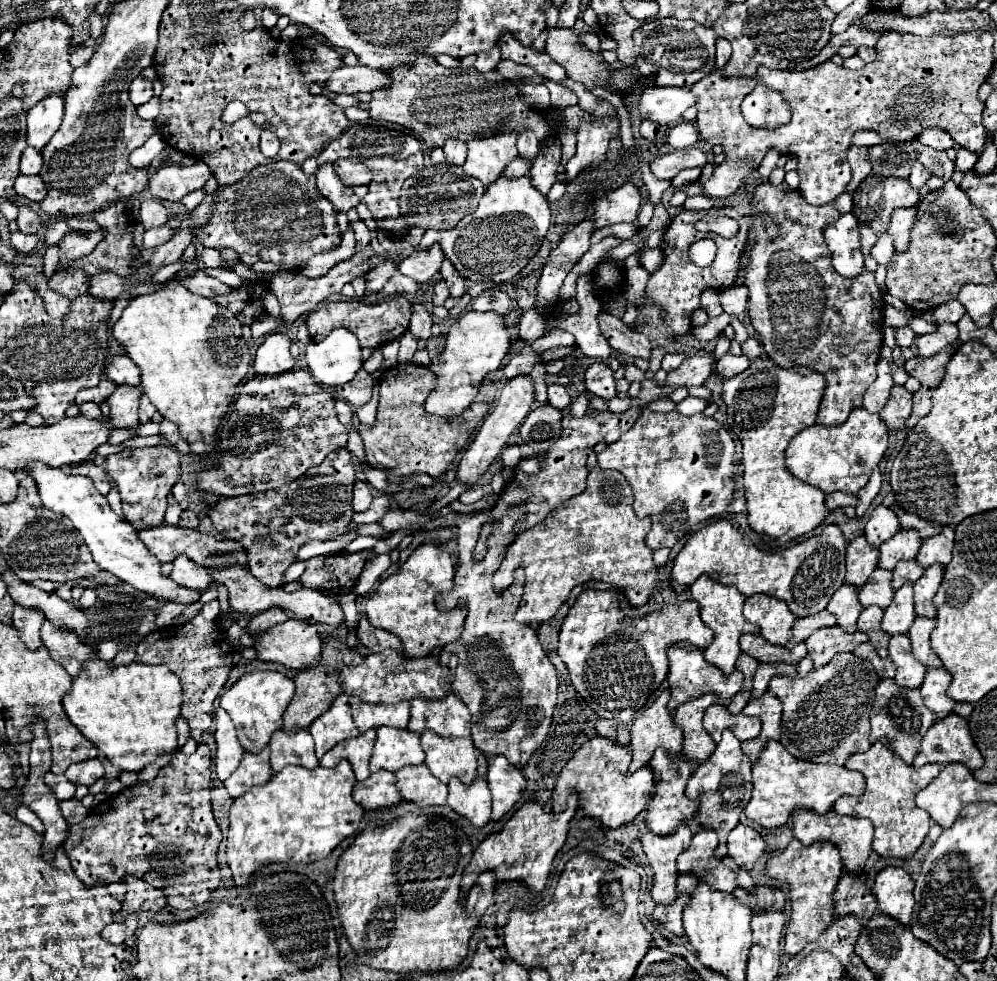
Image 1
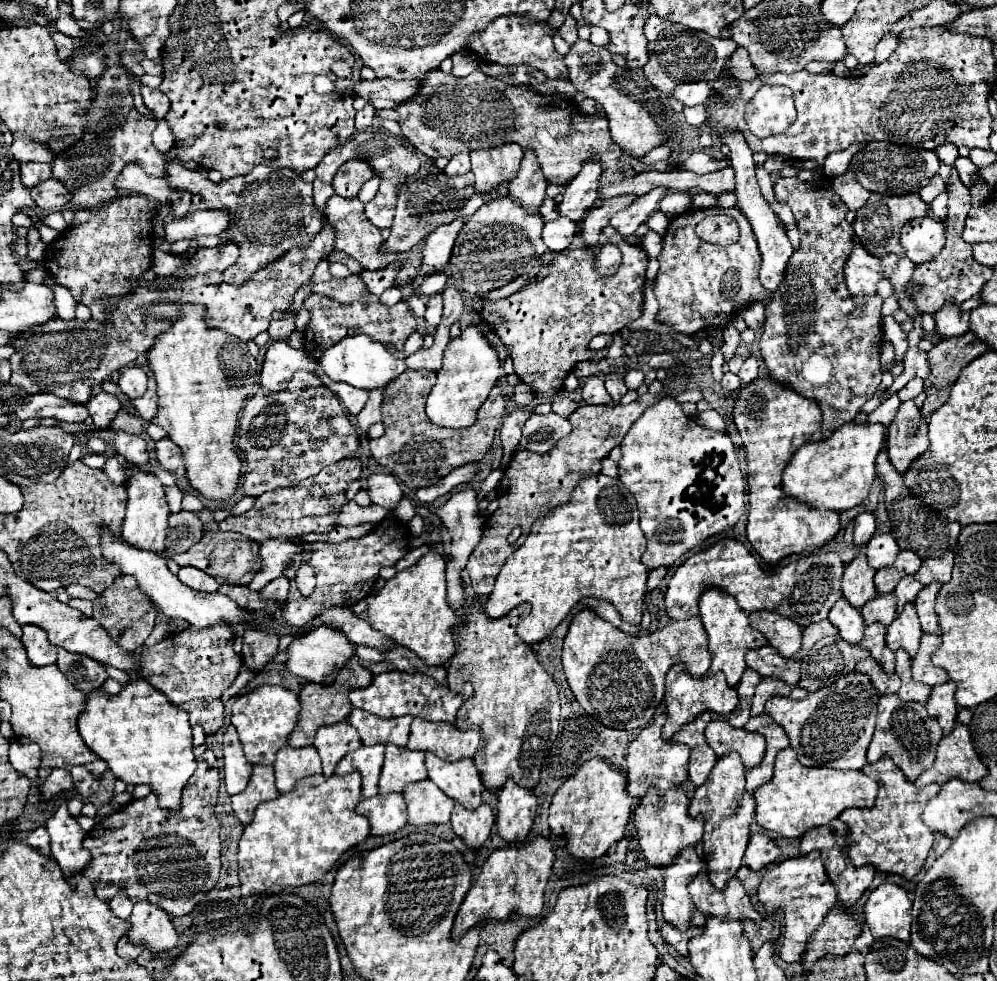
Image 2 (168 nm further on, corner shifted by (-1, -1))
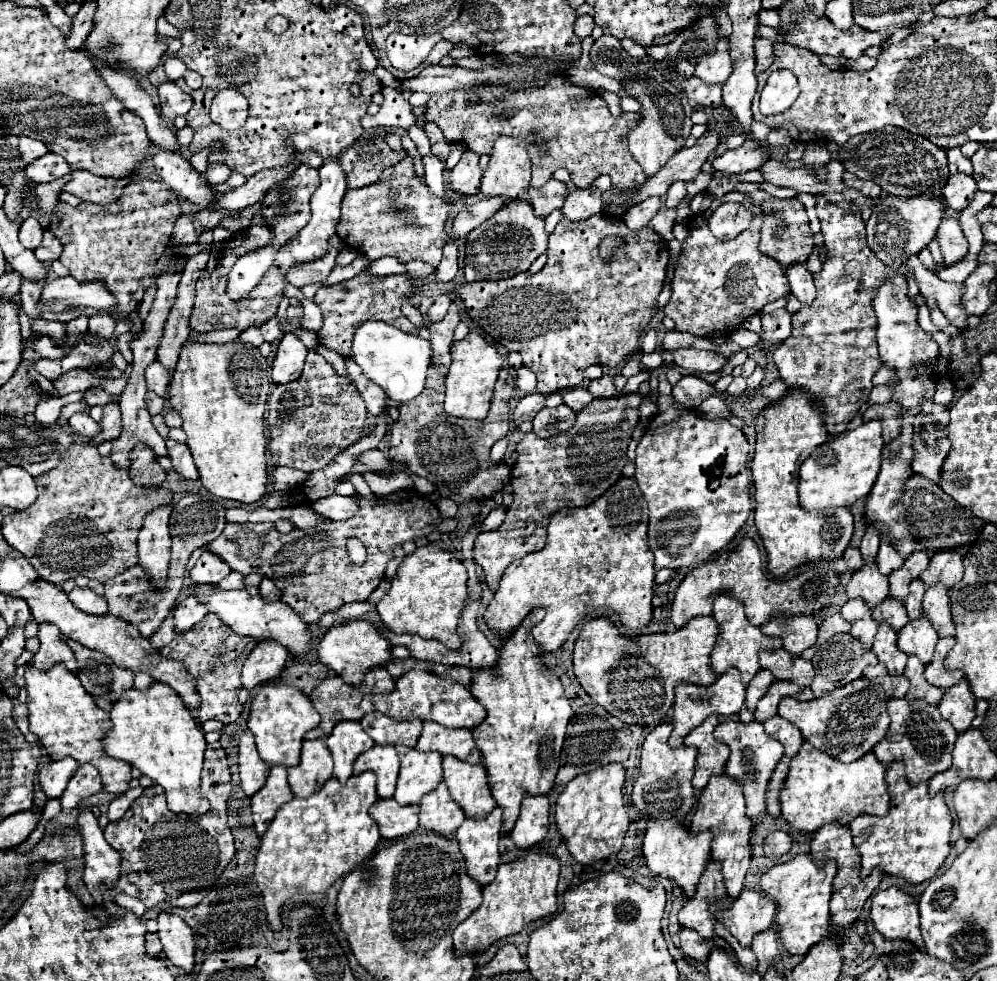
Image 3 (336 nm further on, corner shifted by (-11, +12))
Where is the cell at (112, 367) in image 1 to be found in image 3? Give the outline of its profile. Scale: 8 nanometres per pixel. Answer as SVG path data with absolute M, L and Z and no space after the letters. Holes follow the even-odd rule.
M151 363L145 369L145 381L147 381L147 389L157 393L159 397L165 397L167 393L167 385L169 385L169 373L161 363Z

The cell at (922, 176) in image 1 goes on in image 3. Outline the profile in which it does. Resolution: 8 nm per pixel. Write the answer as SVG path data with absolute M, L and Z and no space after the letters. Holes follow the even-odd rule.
M955 173L947 179L947 183L943 187L943 197L951 209L961 211L973 199L975 191L977 191L977 185L975 185L973 177Z

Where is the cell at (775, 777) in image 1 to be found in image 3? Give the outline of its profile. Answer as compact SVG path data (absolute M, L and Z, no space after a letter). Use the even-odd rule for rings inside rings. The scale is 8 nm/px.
M803 743L801 751L791 759L789 773L779 791L779 803L781 817L805 833L813 833L831 821L849 825L853 817L861 813L885 815L889 811L885 767L873 753L847 765L827 753L819 753L813 745Z

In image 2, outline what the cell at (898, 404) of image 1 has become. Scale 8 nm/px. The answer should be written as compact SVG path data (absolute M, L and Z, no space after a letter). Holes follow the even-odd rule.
M917 418L911 422L893 422L889 426L887 454L899 474L905 474L911 462L915 462L915 458L925 454L927 448L929 448L929 438L925 420Z

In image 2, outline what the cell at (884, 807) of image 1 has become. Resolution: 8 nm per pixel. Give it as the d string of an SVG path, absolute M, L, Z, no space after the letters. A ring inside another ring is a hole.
M881 758L877 764L867 764L863 768L867 776L877 778L879 782L879 796L877 804L871 810L865 808L849 808L845 810L839 820L847 824L847 854L855 868L861 866L873 866L885 874L899 874L907 880L911 880L919 870L923 868L923 862L933 846L933 832L923 824L921 814L923 806L939 794L941 786L931 784L925 790L919 790L909 782L903 772L893 764L891 758ZM879 772L879 776L877 776Z

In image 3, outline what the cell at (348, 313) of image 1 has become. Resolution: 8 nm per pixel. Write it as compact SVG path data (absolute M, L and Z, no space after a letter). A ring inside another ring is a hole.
M367 271L355 275L353 279L341 281L337 285L327 285L321 287L313 301L321 307L323 311L323 327L317 333L319 335L319 343L327 349L337 351L343 357L351 355L351 341L353 341L353 333L355 329L365 323L365 321L385 321L395 325L401 331L407 331L411 335L417 335L419 329L417 325L413 325L403 313L401 313L401 305L403 303L411 303L415 297L419 295L417 285L407 277L407 275L393 275L393 277L375 277Z

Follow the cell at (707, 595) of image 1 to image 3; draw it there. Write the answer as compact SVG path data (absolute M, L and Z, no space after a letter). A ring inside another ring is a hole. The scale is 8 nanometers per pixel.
M721 593L715 597L715 605L713 605L713 617L719 625L719 635L717 635L717 643L711 651L711 665L715 669L715 673L725 673L729 667L737 667L741 671L741 681L747 685L753 675L761 669L759 667L759 659L757 659L757 653L763 651L763 649L781 649L783 647L783 641L781 637L767 637L761 633L759 627L751 625L747 615L743 613L743 603L739 599L735 599L733 595L729 593Z

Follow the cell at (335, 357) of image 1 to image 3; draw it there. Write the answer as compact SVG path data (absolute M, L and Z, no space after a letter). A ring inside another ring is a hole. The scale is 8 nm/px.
M367 321L355 331L351 357L363 369L363 375L379 385L389 399L405 403L423 391L427 367L431 363L431 345L423 337L403 333L385 321Z

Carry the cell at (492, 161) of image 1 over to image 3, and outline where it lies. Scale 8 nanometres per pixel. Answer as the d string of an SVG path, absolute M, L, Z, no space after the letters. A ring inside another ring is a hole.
M499 137L493 145L491 151L491 161L489 167L483 173L481 179L481 193L487 197L493 195L503 195L503 197L517 197L519 193L523 193L529 187L531 181L531 159L527 153L529 141L521 139L521 137Z

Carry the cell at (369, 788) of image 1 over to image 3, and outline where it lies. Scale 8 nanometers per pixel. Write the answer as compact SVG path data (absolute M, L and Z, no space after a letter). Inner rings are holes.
M393 797L379 799L369 813L373 813L373 819L385 839L397 839L413 833L419 825L419 805L399 805Z

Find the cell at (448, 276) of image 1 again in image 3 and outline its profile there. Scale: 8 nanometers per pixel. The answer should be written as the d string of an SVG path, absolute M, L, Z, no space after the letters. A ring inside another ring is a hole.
M453 299L451 301L451 307L445 315L443 321L437 321L433 325L429 325L429 331L431 331L431 349L433 349L433 363L437 365L445 365L449 367L451 363L451 343L453 343L453 331L457 327L457 323L461 321L461 299Z

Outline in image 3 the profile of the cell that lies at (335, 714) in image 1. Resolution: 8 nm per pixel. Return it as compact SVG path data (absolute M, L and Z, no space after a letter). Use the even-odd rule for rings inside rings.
M339 721L333 729L333 733L327 737L327 745L333 753L335 769L333 775L345 783L349 775L353 773L353 761L357 755L361 755L365 749L373 747L373 739L361 729L359 721Z

